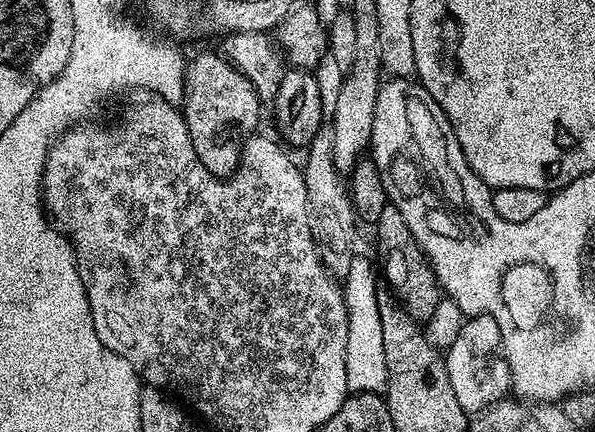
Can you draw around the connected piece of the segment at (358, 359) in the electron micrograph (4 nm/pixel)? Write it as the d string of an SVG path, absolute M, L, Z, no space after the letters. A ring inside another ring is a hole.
M361 252L356 253L341 285L348 310L346 367L349 391L384 393L389 375L384 357L382 318L379 317L379 285L372 262Z

